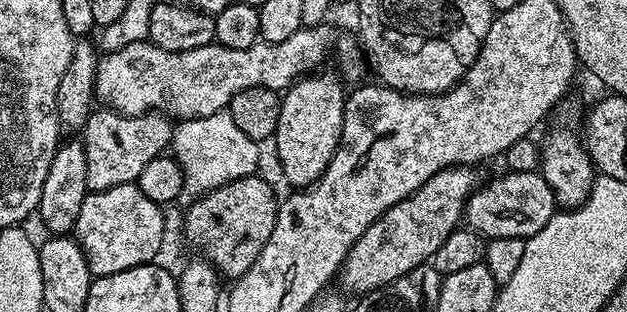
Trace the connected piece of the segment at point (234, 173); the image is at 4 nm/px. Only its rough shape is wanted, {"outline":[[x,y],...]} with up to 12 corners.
{"outline":[[229,110],[183,119],[172,158],[193,201],[255,174],[259,144]]}

